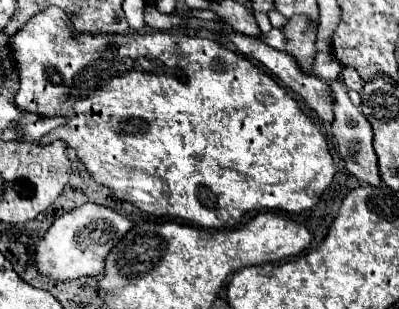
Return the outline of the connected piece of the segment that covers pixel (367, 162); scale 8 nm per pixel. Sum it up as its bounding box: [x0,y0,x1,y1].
[332,82,382,186]

